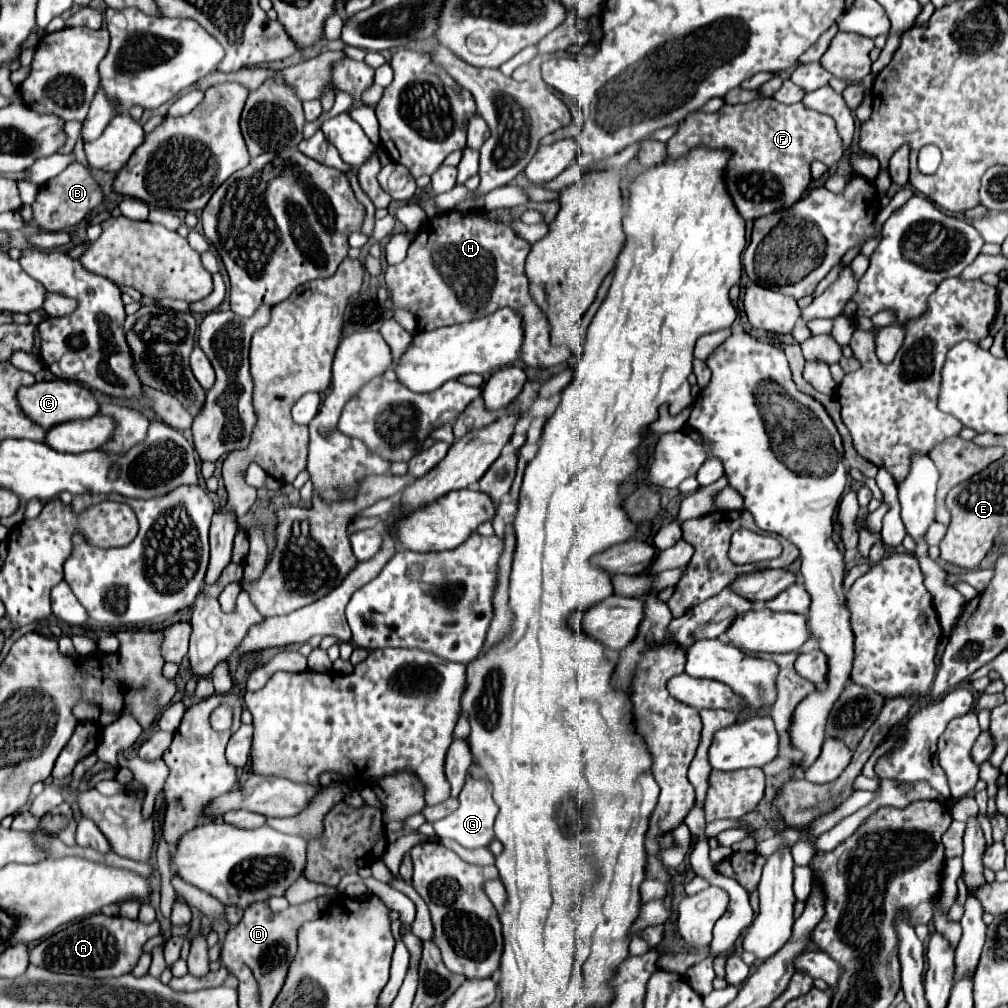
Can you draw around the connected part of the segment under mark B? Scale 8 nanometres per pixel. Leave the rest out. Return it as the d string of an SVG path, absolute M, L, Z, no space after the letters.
M75 162L39 188L39 194L33 202L33 222L27 222L27 226L35 226L39 230L49 232L61 232L65 228L77 226L93 208L101 206L105 200L107 196L103 194L101 184L93 178L91 168Z

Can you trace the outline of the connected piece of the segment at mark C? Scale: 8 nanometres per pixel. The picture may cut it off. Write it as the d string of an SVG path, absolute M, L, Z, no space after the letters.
M61 378L25 386L23 390L19 390L19 404L21 404L23 412L43 428L51 428L51 426L71 422L71 420L93 418L95 414L99 414L99 406L101 406L89 388L85 388L77 382L71 382L71 380L61 380Z

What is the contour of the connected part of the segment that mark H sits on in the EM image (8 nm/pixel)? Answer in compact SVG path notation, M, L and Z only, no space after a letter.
M447 210L429 218L417 232L409 254L401 264L389 266L385 282L393 304L415 314L419 330L437 330L495 312L497 308L515 308L525 320L525 340L521 360L527 366L549 368L571 358L567 346L551 344L551 328L545 312L535 304L529 292L525 260L531 244L517 236L513 228L485 220L479 212Z

